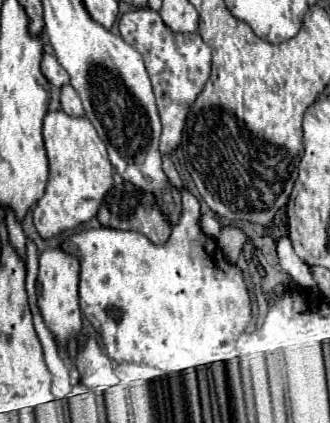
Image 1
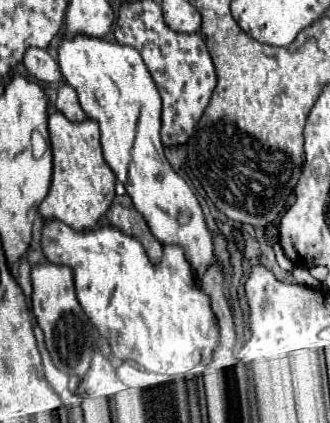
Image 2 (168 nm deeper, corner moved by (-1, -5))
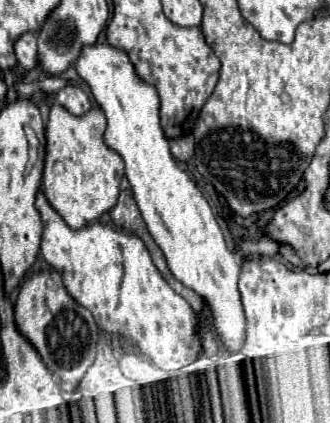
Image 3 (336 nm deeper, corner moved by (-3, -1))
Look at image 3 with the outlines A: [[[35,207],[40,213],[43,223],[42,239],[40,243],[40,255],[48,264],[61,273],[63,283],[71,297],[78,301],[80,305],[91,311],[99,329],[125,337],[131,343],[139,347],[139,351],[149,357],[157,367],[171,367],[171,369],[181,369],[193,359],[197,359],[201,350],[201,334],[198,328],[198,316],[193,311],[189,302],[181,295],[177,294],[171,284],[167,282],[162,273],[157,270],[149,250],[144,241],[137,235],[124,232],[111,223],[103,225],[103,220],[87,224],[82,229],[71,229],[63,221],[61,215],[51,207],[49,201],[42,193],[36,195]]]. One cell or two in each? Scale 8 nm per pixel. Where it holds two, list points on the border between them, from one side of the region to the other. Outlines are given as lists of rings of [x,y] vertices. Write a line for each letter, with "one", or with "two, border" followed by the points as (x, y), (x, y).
A: one

